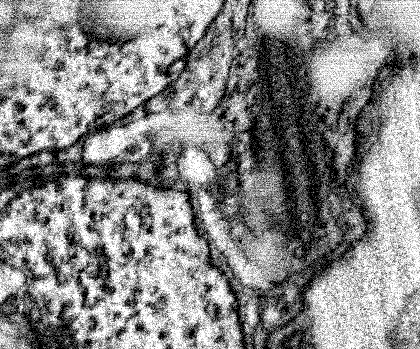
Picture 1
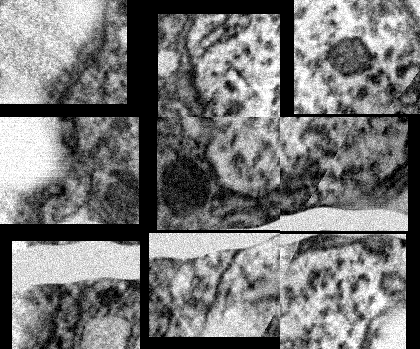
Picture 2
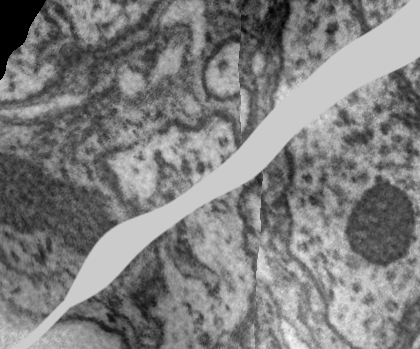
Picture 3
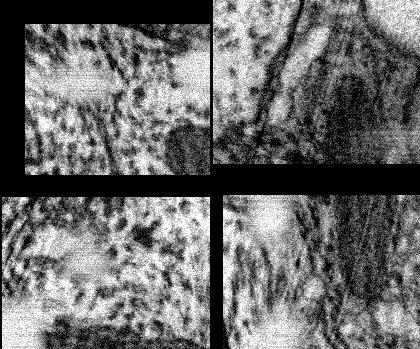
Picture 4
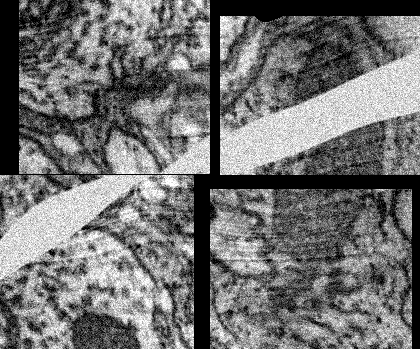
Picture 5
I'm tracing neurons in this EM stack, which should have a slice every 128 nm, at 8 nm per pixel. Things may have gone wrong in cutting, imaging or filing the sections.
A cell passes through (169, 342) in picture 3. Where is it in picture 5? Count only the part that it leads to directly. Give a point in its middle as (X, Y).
(228, 238)

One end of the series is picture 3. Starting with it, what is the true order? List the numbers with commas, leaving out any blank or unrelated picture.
3, 5, 1, 4, 2

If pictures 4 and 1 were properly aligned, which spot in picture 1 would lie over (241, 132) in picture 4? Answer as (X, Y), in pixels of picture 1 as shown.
(181, 170)

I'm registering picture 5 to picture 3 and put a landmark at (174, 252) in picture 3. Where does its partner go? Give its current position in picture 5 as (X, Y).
(295, 239)

